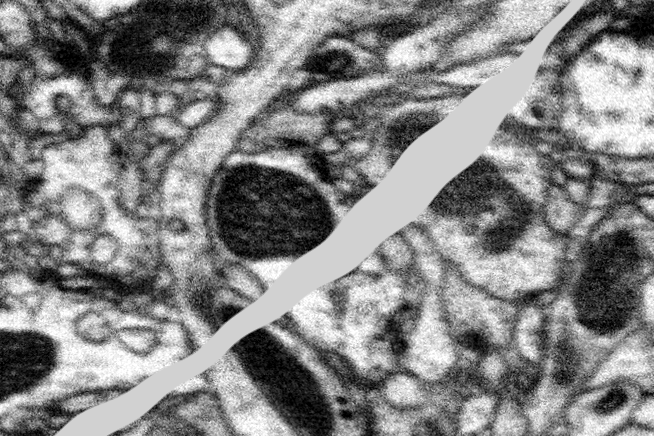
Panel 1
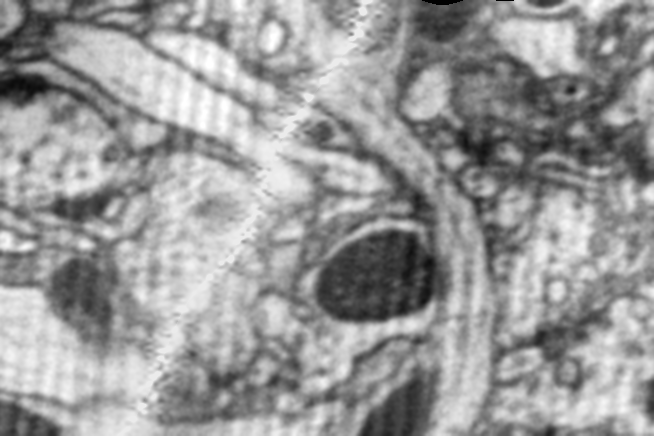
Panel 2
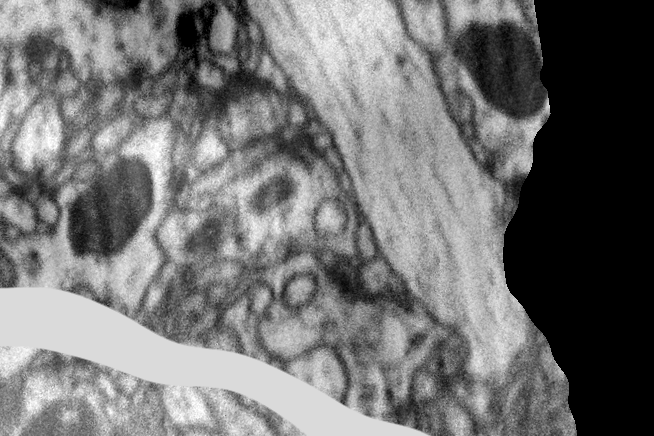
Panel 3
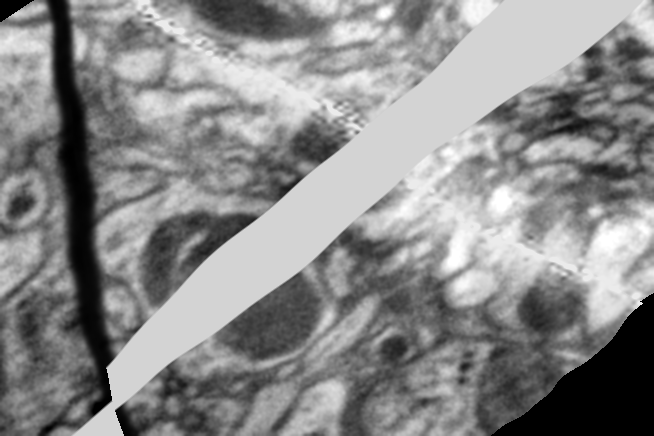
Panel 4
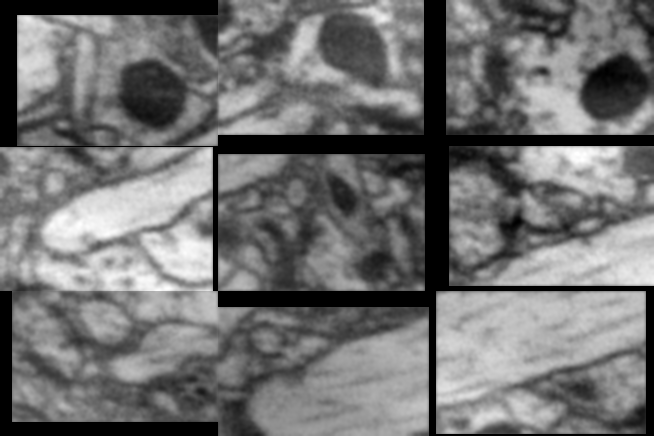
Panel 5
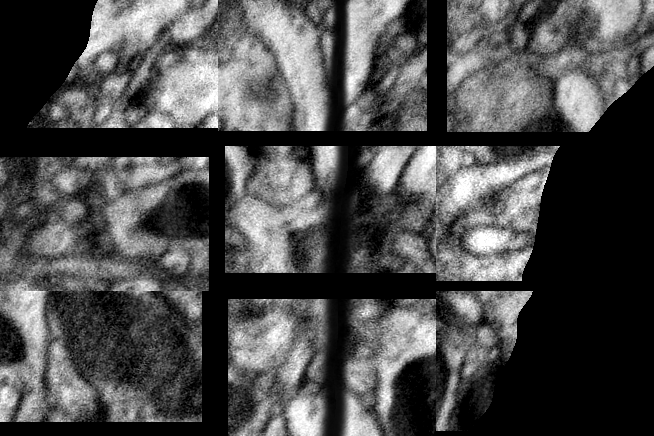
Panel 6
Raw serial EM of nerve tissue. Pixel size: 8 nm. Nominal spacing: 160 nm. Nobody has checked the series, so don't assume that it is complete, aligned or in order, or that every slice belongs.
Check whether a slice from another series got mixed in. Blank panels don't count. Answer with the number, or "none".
none

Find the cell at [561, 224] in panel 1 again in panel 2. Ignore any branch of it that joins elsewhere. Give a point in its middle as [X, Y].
[131, 221]

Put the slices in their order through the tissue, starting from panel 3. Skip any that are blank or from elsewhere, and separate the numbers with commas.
3, 5, 2, 1, 4, 6

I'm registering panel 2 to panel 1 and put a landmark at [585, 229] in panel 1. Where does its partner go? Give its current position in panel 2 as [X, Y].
[112, 257]

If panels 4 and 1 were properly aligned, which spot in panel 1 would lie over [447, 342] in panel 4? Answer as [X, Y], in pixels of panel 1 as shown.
[301, 28]

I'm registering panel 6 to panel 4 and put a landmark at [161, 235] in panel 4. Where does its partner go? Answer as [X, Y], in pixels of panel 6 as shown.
[288, 263]

